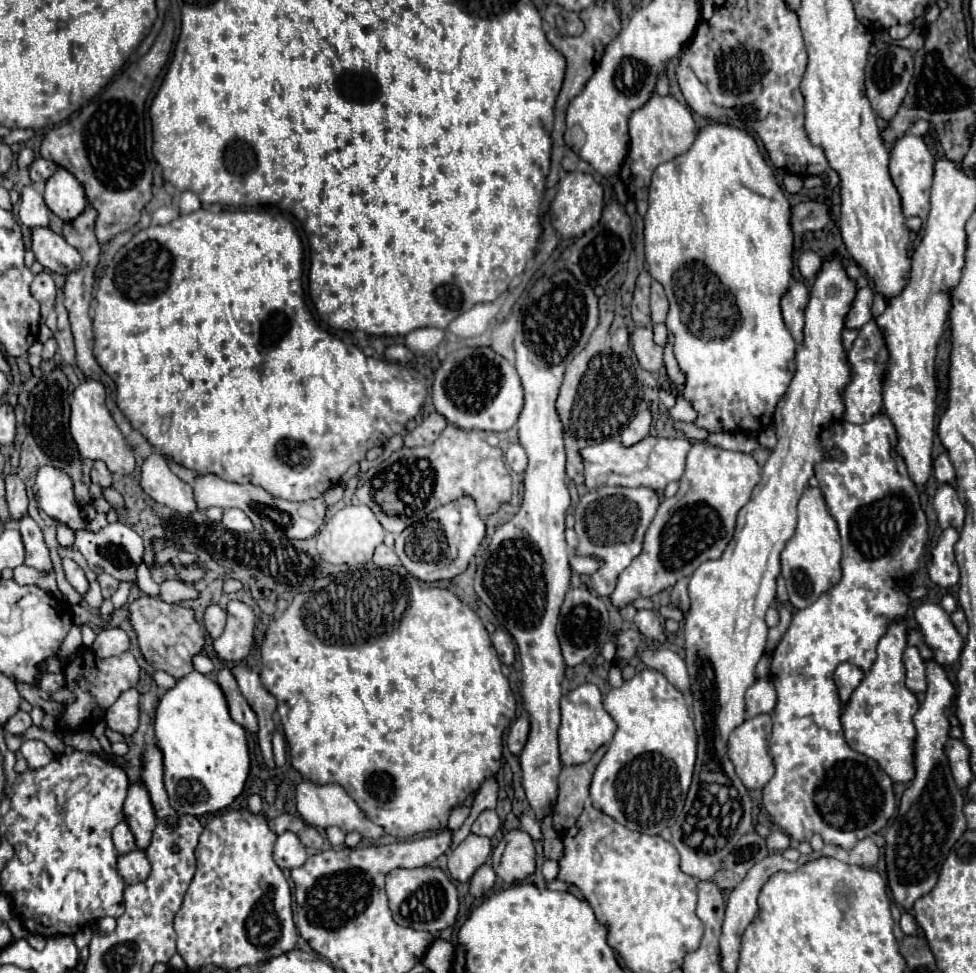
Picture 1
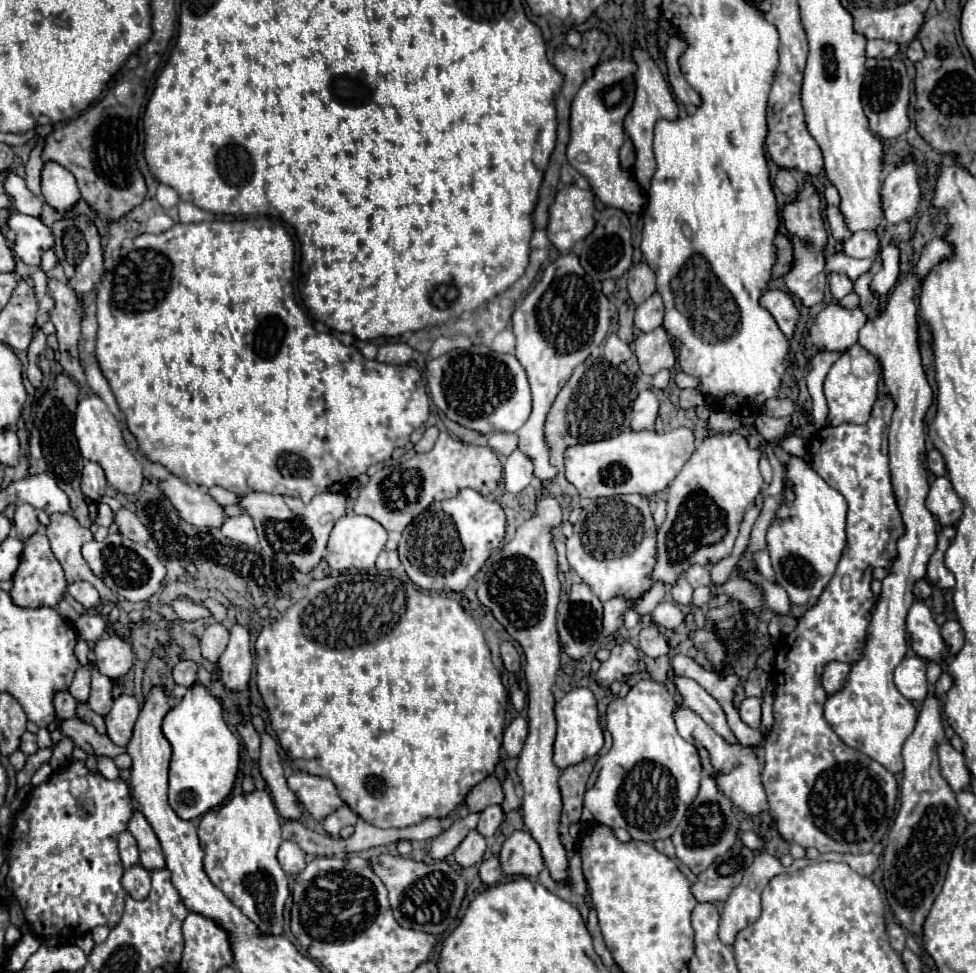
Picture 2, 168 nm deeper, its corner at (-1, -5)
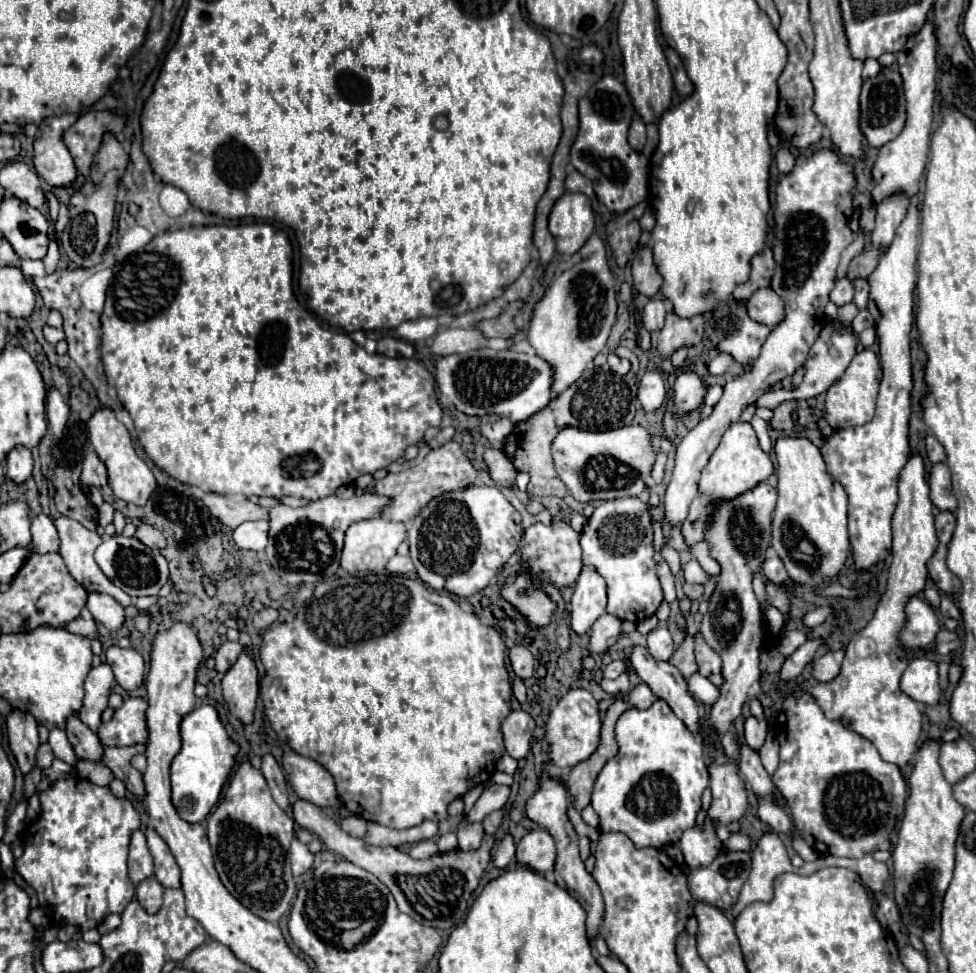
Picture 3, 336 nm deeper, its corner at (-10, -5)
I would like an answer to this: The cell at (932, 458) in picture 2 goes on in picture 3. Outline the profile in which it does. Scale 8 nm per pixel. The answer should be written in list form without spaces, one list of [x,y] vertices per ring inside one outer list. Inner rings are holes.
[[[931,434],[925,436],[925,450],[927,450],[927,456],[929,456],[929,460],[931,460],[933,464],[945,460],[945,450],[943,450],[943,446],[941,446],[941,444],[937,442],[937,438],[931,436]]]

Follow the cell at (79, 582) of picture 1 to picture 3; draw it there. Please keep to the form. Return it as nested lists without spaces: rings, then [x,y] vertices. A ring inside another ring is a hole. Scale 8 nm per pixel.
[[[89,594],[87,608],[93,618],[101,622],[109,632],[117,632],[125,622],[125,608],[107,594]]]

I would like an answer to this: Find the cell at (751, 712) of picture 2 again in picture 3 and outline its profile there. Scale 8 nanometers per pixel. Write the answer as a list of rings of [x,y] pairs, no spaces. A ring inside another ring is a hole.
[[[747,718],[745,720],[745,742],[749,748],[759,750],[765,742],[767,736],[767,722],[765,720],[757,720],[757,718]]]

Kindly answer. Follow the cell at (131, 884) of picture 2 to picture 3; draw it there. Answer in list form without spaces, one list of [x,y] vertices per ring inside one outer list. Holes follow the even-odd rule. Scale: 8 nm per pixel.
[[[147,878],[137,886],[137,900],[147,910],[147,914],[155,914],[163,904],[163,886],[155,878]]]

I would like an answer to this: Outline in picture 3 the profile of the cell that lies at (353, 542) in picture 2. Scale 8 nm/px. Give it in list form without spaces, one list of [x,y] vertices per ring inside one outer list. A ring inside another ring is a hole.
[[[373,518],[373,520],[361,520],[349,526],[344,538],[344,546],[340,557],[340,565],[349,572],[383,572],[389,558],[395,556],[397,546],[407,538],[407,526],[403,522],[391,522],[385,518]]]

